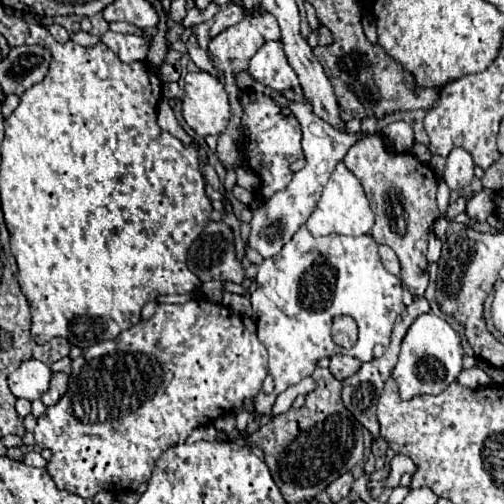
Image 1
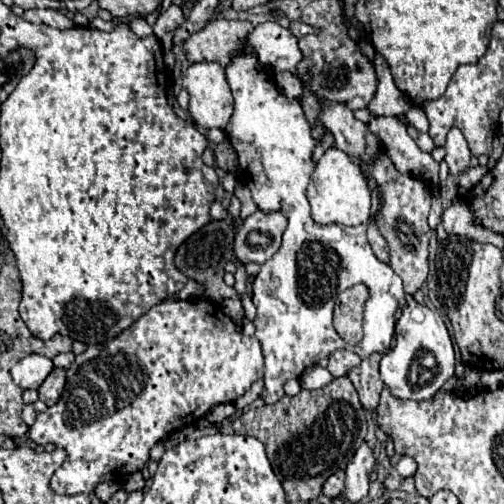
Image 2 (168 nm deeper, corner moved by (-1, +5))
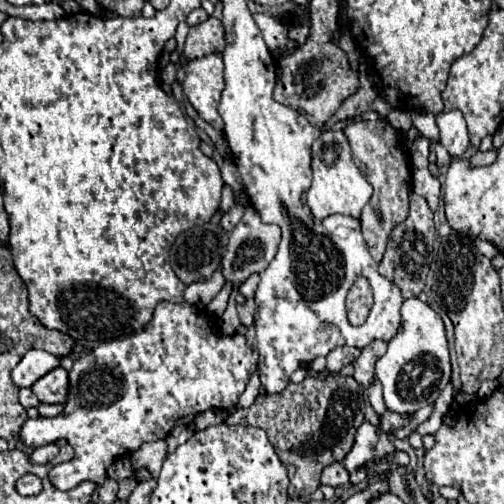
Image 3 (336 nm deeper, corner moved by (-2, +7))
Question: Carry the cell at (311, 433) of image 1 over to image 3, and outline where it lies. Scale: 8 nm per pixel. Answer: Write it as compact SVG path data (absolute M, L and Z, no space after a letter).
M329 374L327 378L307 376L301 384L289 384L279 394L259 394L249 408L237 408L229 418L227 424L245 424L245 426L259 426L267 432L271 444L277 450L277 456L283 460L289 472L289 496L309 496L319 488L321 470L331 462L341 462L351 444L355 442L355 428L359 428L359 420L365 420L365 398L363 386L357 384L353 378L343 378L339 374Z

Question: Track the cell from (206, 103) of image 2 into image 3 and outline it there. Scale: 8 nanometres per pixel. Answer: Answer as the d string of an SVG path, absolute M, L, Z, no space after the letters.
M209 54L209 56L203 56L203 58L197 58L197 60L191 60L185 68L185 82L183 82L183 92L185 96L189 98L189 102L193 104L193 108L199 112L199 116L209 122L215 130L221 130L223 128L223 122L219 120L219 114L217 114L217 104L219 104L219 96L223 92L223 60L219 54Z

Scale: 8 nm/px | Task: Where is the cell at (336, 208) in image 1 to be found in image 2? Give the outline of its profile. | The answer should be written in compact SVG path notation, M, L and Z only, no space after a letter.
M328 148L318 160L306 196L312 206L312 218L316 224L358 226L370 220L370 188L360 168L350 160L346 152L338 148Z

